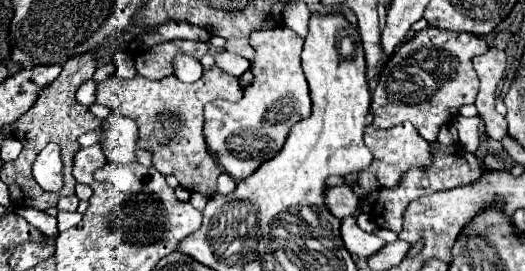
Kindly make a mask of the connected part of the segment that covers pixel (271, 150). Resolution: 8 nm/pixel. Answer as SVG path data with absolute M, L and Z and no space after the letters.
M283 26L283 28L275 28L275 30L259 30L259 32L251 34L249 42L255 48L255 60L251 62L251 72L255 76L253 84L249 84L245 88L245 94L239 102L213 100L205 106L205 128L203 128L205 142L207 142L209 150L215 154L217 162L225 168L225 172L233 180L247 178L249 174L253 174L257 170L257 166L261 166L261 162L273 158L281 150L291 126L311 114L309 88L307 88L307 80L305 80L303 66L301 66L303 38L299 38L291 28Z

